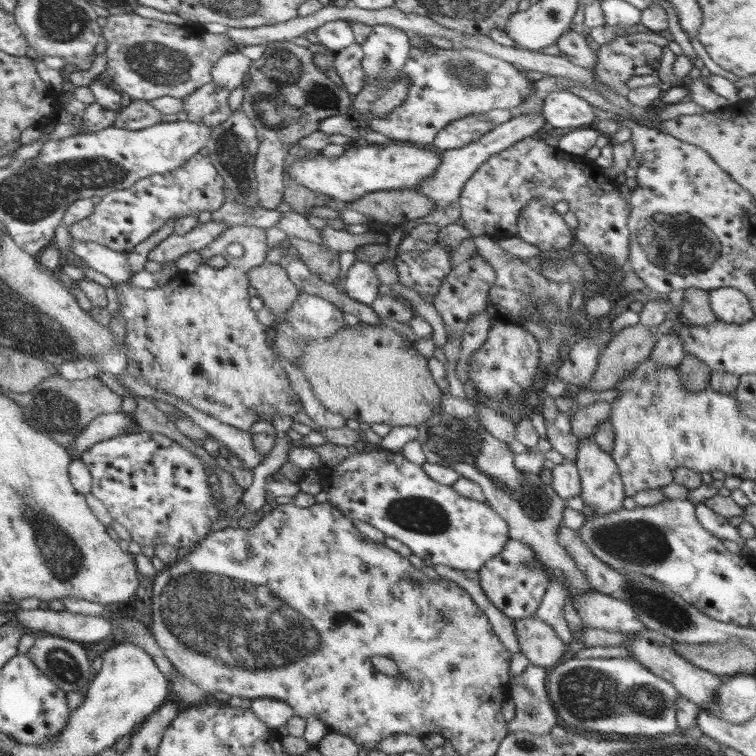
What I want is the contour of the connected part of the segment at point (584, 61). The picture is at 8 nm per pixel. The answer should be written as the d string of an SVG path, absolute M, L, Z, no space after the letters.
M571 27L563 33L563 36L560 36L556 45L560 49L561 56L569 62L594 71L597 59L595 52L589 48L588 42L589 38L582 36L580 32L576 32L575 27Z

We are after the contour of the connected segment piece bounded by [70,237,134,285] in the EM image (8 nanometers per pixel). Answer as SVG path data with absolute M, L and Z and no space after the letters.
M70 238L70 248L86 266L109 278L113 284L125 284L134 272L125 253L112 250L95 242Z

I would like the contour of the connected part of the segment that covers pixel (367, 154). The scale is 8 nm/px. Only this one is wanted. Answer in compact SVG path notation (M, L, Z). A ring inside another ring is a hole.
M393 142L390 145L367 145L360 143L346 147L345 152L335 159L316 156L294 162L288 173L294 181L315 193L326 194L338 201L354 201L367 192L378 190L414 190L442 164L441 153L424 150L421 146Z

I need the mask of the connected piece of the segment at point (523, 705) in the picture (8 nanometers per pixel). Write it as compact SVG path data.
M532 663L526 666L522 674L509 678L509 697L513 699L516 711L514 719L506 722L508 730L526 730L532 734L548 734L560 720L550 704L546 692L546 669Z

